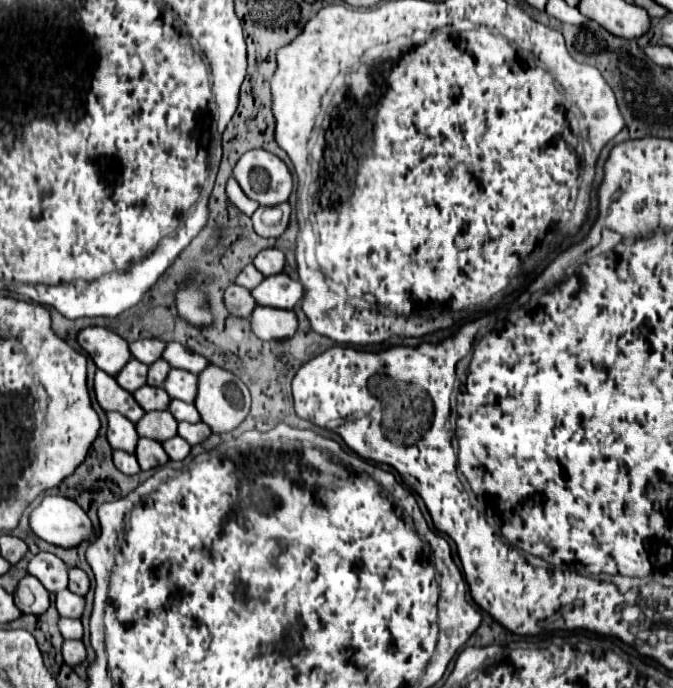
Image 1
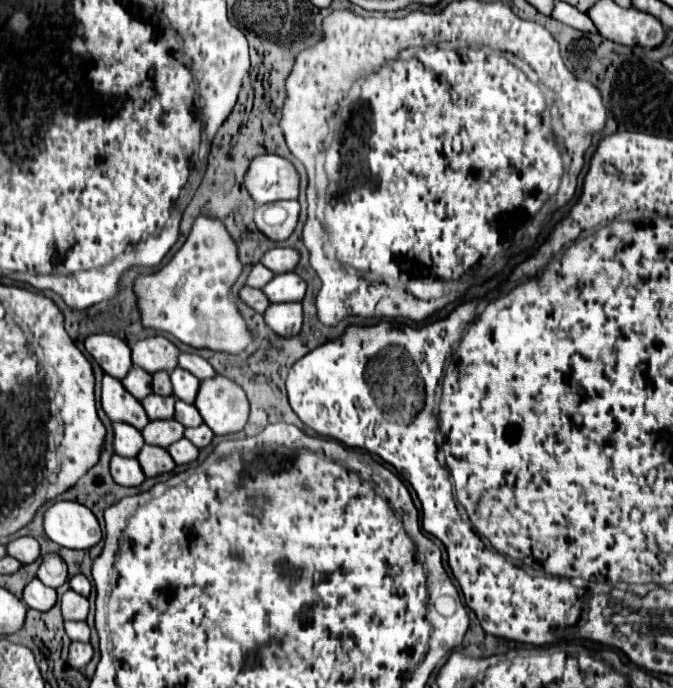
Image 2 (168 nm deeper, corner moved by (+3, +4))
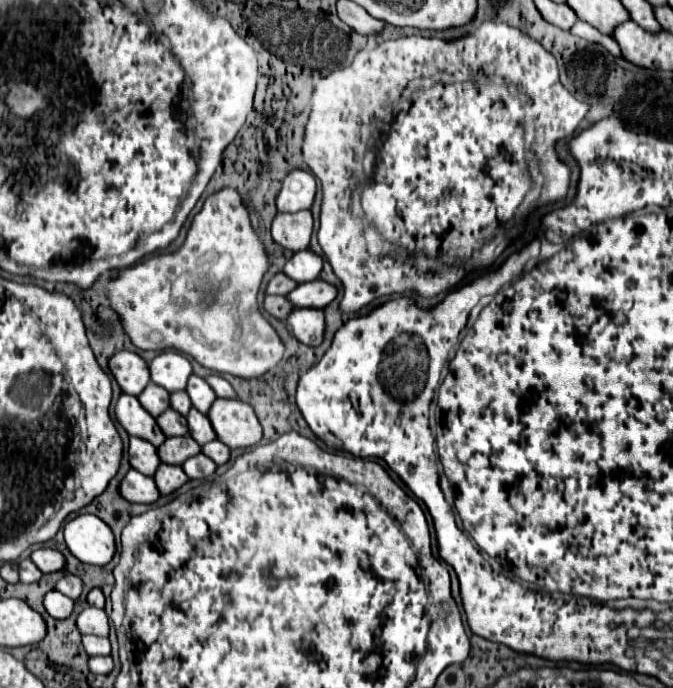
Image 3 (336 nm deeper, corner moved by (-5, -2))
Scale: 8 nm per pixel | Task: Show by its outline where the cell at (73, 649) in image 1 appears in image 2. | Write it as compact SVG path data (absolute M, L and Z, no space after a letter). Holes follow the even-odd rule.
M72 642L68 652L68 664L72 664L72 668L84 668L92 660L92 654L94 650L88 642Z

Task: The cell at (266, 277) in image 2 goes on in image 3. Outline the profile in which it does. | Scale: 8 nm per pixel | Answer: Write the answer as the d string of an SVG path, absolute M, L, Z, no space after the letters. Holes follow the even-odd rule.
M276 274L272 280L270 280L270 284L268 284L268 288L266 288L266 292L268 294L288 294L288 292L292 292L296 288L296 282L292 280L292 278L288 278L286 274Z

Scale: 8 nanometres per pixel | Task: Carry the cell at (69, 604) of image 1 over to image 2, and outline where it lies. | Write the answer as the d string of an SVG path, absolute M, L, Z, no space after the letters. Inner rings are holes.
M72 590L62 596L62 616L64 620L86 620L88 600Z

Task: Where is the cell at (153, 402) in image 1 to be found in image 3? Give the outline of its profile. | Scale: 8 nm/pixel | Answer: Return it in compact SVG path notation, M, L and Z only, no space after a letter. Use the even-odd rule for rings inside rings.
M168 408L162 416L156 418L158 426L162 428L162 432L166 434L166 438L172 438L172 436L186 436L188 434L188 424L186 424L186 418L176 414L176 410Z

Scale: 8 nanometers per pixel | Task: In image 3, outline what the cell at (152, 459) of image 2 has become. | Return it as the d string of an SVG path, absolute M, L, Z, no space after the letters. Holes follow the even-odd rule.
M160 464L160 468L154 474L154 480L156 480L160 494L166 496L166 494L172 494L174 490L178 490L180 486L184 486L188 482L188 476L184 474L184 470L180 466Z

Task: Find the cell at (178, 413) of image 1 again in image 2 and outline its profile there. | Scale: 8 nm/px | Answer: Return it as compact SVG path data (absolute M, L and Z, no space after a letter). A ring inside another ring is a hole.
M176 400L176 414L174 414L174 418L180 424L184 424L184 426L198 426L198 424L202 424L202 416L194 408L194 404L186 404L182 400Z

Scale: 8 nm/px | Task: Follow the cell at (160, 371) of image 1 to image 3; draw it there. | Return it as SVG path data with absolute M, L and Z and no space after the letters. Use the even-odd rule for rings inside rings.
M174 392L174 394L170 396L170 406L172 406L178 414L188 416L188 410L192 408L192 402L190 402L190 398L188 398L186 392Z

